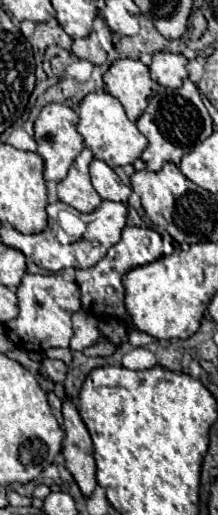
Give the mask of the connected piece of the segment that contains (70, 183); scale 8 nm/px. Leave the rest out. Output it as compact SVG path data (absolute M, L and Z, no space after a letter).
M84 147L84 151L76 157L74 165L70 167L66 179L56 185L58 199L62 203L74 207L80 213L92 213L102 203L100 195L96 193L96 189L90 183L88 167L90 167L92 159L94 159L92 151L88 147Z

